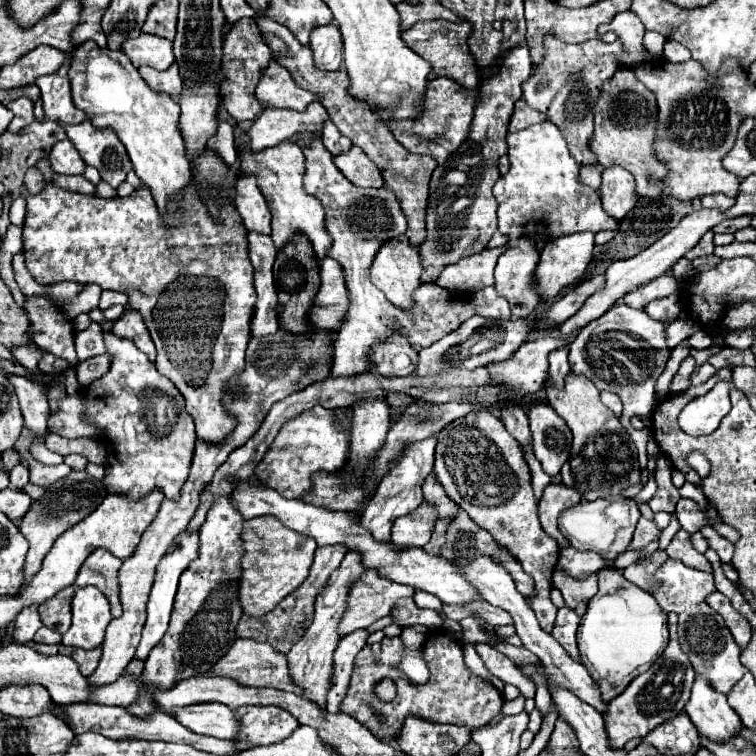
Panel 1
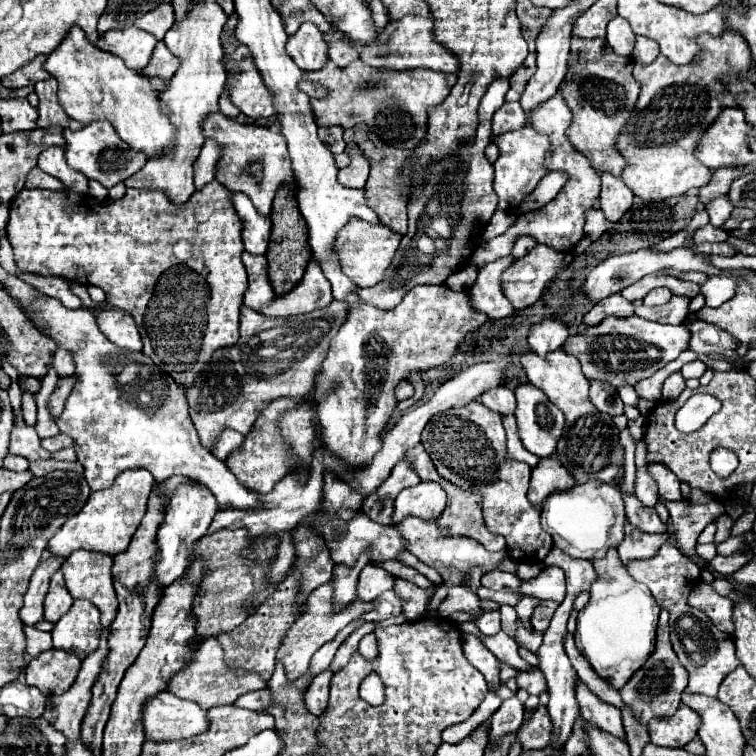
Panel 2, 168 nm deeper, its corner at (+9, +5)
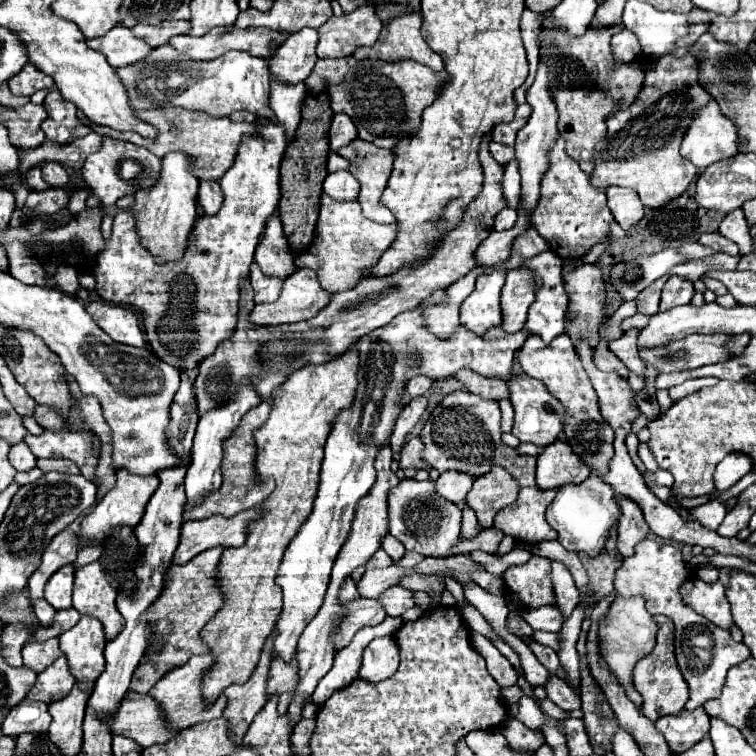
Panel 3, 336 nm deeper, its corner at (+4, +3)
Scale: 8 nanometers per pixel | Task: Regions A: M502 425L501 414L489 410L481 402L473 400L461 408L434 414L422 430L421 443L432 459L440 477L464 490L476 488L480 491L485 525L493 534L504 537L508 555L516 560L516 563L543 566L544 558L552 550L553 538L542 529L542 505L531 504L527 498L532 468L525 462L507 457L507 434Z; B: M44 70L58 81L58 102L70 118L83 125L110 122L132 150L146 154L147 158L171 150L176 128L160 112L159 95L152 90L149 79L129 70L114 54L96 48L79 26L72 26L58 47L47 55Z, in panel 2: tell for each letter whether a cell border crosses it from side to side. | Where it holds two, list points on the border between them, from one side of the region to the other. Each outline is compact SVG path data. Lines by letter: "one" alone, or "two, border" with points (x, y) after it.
A: one
B: one

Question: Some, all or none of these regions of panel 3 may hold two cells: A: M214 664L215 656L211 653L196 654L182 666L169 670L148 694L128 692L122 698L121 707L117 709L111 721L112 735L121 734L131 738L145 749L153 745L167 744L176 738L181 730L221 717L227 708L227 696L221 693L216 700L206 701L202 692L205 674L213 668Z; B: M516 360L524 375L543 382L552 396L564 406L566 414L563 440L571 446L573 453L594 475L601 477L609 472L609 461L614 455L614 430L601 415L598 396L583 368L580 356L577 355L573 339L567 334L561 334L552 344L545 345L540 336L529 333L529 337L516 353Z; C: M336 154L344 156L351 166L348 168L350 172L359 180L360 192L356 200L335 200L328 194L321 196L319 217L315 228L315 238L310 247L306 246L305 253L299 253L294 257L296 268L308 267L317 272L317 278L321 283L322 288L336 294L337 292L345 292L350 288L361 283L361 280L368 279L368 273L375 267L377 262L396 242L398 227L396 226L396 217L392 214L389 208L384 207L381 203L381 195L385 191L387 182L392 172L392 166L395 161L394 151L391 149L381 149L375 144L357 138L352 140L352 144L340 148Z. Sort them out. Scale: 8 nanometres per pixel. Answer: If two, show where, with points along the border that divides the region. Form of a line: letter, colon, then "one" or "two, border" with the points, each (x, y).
A: two, border (148, 692), (164, 709), (165, 718), (179, 731)
B: one
C: two, border (358, 199), (357, 201), (365, 216), (377, 222), (395, 223)

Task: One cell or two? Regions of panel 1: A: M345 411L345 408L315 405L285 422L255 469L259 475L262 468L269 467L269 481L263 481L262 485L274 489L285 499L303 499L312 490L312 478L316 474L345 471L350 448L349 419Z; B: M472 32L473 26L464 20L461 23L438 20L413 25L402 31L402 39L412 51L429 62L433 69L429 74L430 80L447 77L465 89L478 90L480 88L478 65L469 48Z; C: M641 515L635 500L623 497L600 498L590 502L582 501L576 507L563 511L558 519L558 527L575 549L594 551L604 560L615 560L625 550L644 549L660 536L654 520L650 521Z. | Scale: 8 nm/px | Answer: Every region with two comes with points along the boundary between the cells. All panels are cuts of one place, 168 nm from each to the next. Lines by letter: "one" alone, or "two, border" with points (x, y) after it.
A: one
B: one
C: two, border (641, 516), (632, 532), (628, 548)

